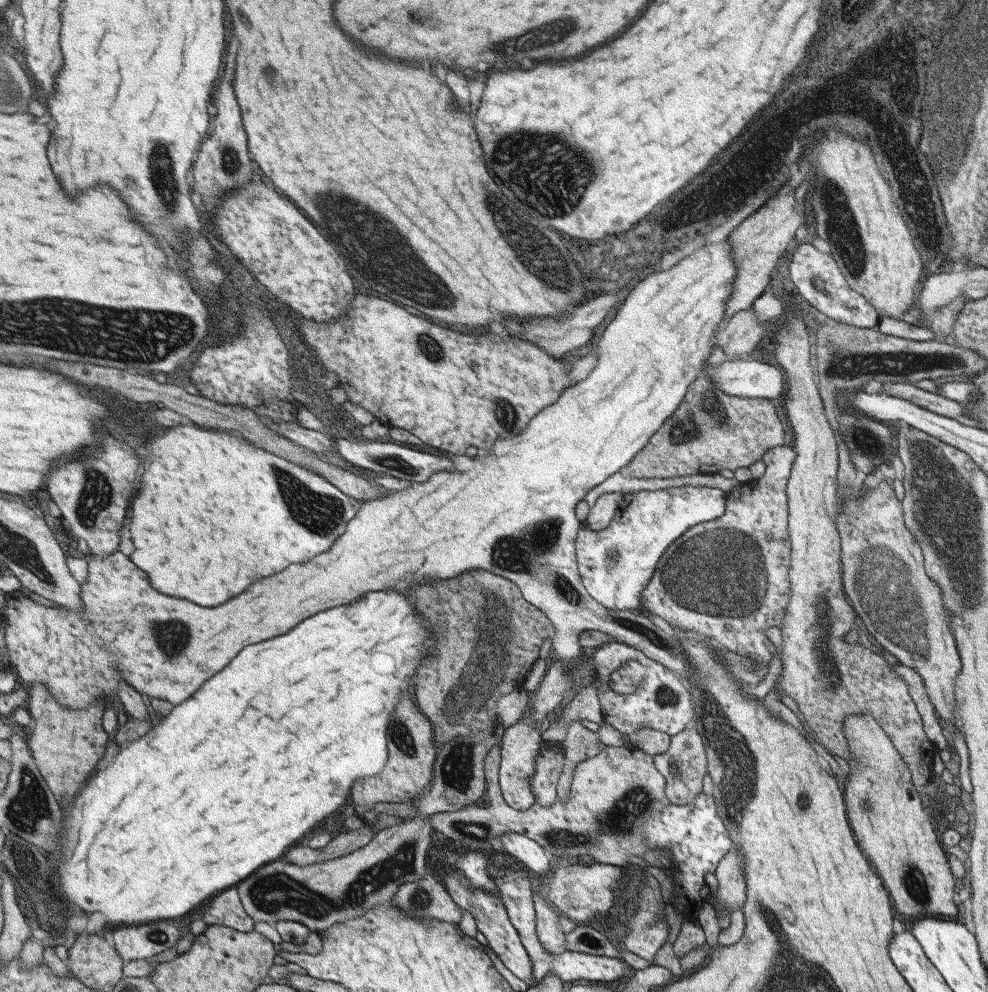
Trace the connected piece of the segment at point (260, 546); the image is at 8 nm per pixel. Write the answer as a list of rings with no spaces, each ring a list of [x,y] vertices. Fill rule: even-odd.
[[[173,426],[167,430],[163,436],[157,436],[155,442],[149,446],[149,456],[145,456],[145,474],[143,482],[137,490],[137,496],[133,500],[133,520],[131,520],[131,534],[135,542],[135,550],[131,555],[131,560],[149,572],[153,584],[161,588],[161,592],[177,598],[187,598],[193,600],[195,604],[201,606],[219,606],[225,604],[227,600],[235,598],[237,594],[245,592],[255,580],[263,576],[273,576],[277,572],[283,572],[287,566],[293,562],[307,562],[313,556],[327,552],[335,540],[345,532],[345,522],[355,515],[351,502],[347,495],[343,494],[337,485],[331,484],[327,478],[319,475],[315,471],[303,465],[299,465],[277,453],[269,452],[267,449],[257,447],[253,441],[249,441],[245,436],[235,432],[218,430],[201,430],[197,426]]]

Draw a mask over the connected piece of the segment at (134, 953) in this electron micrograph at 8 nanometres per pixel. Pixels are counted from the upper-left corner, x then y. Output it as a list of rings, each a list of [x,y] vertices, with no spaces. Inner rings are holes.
[[[155,922],[133,928],[120,926],[114,932],[114,946],[125,962],[147,959],[173,948],[182,936],[171,922]]]

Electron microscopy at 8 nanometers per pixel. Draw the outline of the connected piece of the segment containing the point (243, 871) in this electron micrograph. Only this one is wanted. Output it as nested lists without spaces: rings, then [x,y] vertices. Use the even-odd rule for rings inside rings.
[[[381,590],[377,592],[364,593],[359,599],[355,599],[352,603],[346,603],[344,607],[329,608],[329,611],[319,612],[315,616],[307,618],[307,620],[301,621],[297,627],[293,628],[289,634],[285,636],[277,636],[273,640],[267,640],[267,642],[261,642],[261,644],[253,644],[249,648],[245,648],[241,652],[241,656],[237,656],[237,660],[233,664],[229,664],[229,668],[225,668],[223,672],[219,672],[217,676],[213,676],[213,680],[207,680],[199,692],[195,692],[189,700],[185,700],[183,704],[175,706],[171,710],[169,716],[165,716],[149,734],[143,735],[141,739],[137,739],[133,742],[120,746],[120,750],[117,755],[107,767],[103,770],[95,770],[87,784],[85,784],[85,790],[79,791],[79,796],[75,798],[75,804],[71,808],[64,809],[65,828],[61,830],[61,860],[59,860],[59,870],[57,870],[57,878],[59,878],[59,888],[63,890],[63,900],[65,904],[69,904],[71,908],[77,908],[85,914],[93,914],[93,912],[103,912],[107,916],[107,922],[111,924],[147,924],[147,922],[155,922],[155,920],[169,920],[169,918],[177,918],[177,916],[183,916],[187,912],[191,912],[195,906],[199,906],[201,902],[205,902],[211,894],[215,896],[217,892],[224,891],[229,887],[237,886],[242,880],[245,880],[247,876],[251,876],[257,868],[265,866],[267,862],[273,862],[277,860],[279,856],[283,856],[293,844],[297,844],[299,840],[307,838],[307,834],[313,832],[313,828],[319,826],[319,822],[323,822],[329,814],[333,814],[335,810],[339,810],[341,806],[345,806],[345,798],[349,794],[349,786],[355,778],[363,778],[363,776],[377,775],[385,761],[387,761],[387,740],[383,738],[385,734],[385,726],[387,726],[387,718],[389,714],[393,712],[393,706],[397,702],[397,696],[401,694],[401,690],[407,688],[407,680],[415,674],[415,666],[419,662],[419,658],[427,658],[433,651],[435,651],[435,638],[431,634],[431,628],[429,628],[429,620],[423,620],[423,616],[417,616],[414,606],[407,604],[408,598],[401,592],[395,592],[395,590]]]

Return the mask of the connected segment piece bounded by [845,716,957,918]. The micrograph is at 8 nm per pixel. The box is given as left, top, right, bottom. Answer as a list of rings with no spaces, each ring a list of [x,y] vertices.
[[[853,716],[853,720],[849,720],[849,740],[849,749],[851,753],[857,752],[857,760],[853,756],[853,760],[848,761],[851,774],[845,778],[845,812],[849,812],[849,824],[853,824],[853,836],[857,836],[861,852],[869,864],[873,864],[873,872],[881,876],[887,894],[892,897],[893,908],[897,908],[902,916],[917,916],[925,912],[927,916],[943,914],[943,917],[953,918],[953,914],[957,914],[951,900],[955,880],[947,868],[937,836],[931,832],[931,820],[923,812],[919,796],[913,790],[908,765],[901,760],[896,746],[873,716]]]

